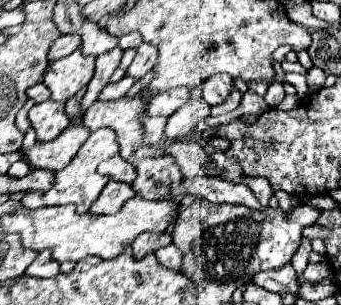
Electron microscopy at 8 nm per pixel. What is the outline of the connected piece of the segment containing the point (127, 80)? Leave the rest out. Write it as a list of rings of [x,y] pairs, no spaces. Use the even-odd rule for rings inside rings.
[[[124,77],[124,79],[120,79],[118,83],[108,83],[108,85],[102,89],[102,93],[100,93],[98,99],[102,99],[102,101],[122,99],[122,97],[126,95],[126,91],[128,91],[134,83],[136,83],[134,77]]]

